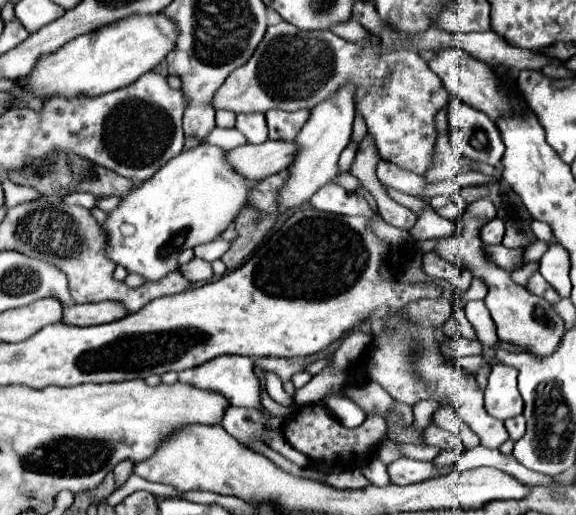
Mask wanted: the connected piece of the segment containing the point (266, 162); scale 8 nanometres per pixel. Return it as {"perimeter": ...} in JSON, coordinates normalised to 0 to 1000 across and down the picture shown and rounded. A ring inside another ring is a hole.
{"perimeter":[[[462,274],[455,282],[427,278],[392,297],[403,328],[434,351],[451,351],[486,336],[510,313],[514,282],[503,274]]]}

